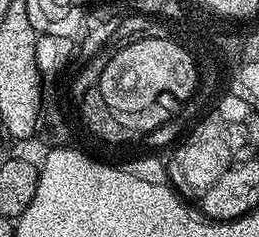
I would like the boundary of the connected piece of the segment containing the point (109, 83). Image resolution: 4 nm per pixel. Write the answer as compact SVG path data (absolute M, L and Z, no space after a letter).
M141 37L136 38L135 42L127 47L121 48L109 64L105 64L104 71L99 77L97 89L101 92L101 96L105 96L105 104L109 104L109 108L119 114L123 112L145 112L156 105L158 96L161 93L171 94L175 100L181 98L191 98L194 95L192 82L194 78L194 68L191 67L191 60L187 58L187 54L183 53L178 46L172 46L169 42L160 42L158 38Z

